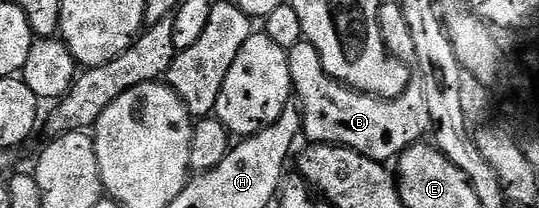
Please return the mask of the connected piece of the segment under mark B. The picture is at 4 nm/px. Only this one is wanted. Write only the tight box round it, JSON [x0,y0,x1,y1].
[287,41,418,164]

